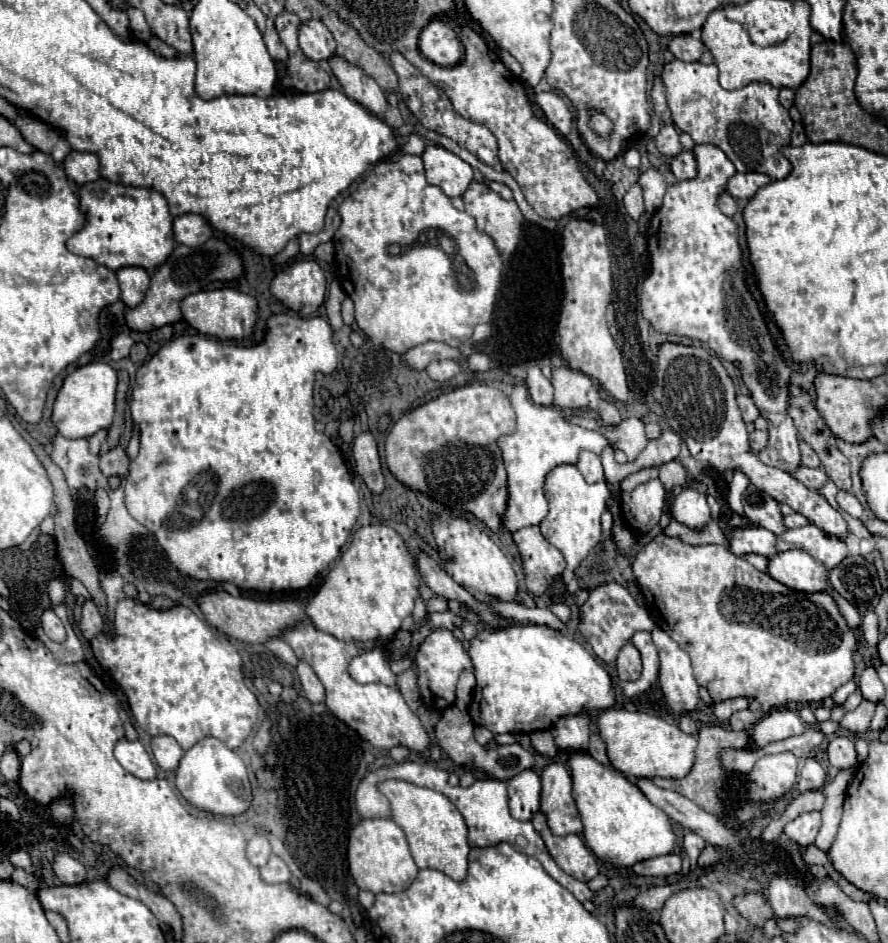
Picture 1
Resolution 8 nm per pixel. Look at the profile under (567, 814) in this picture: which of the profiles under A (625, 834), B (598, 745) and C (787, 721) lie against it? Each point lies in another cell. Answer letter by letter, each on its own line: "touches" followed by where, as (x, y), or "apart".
A: touches (573, 799)
B: apart
C: apart

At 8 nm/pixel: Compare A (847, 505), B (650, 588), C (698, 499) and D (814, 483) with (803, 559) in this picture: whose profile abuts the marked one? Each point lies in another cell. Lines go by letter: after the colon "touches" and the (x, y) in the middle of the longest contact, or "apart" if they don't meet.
A: apart
B: touches (794, 588)
C: apart
D: apart

